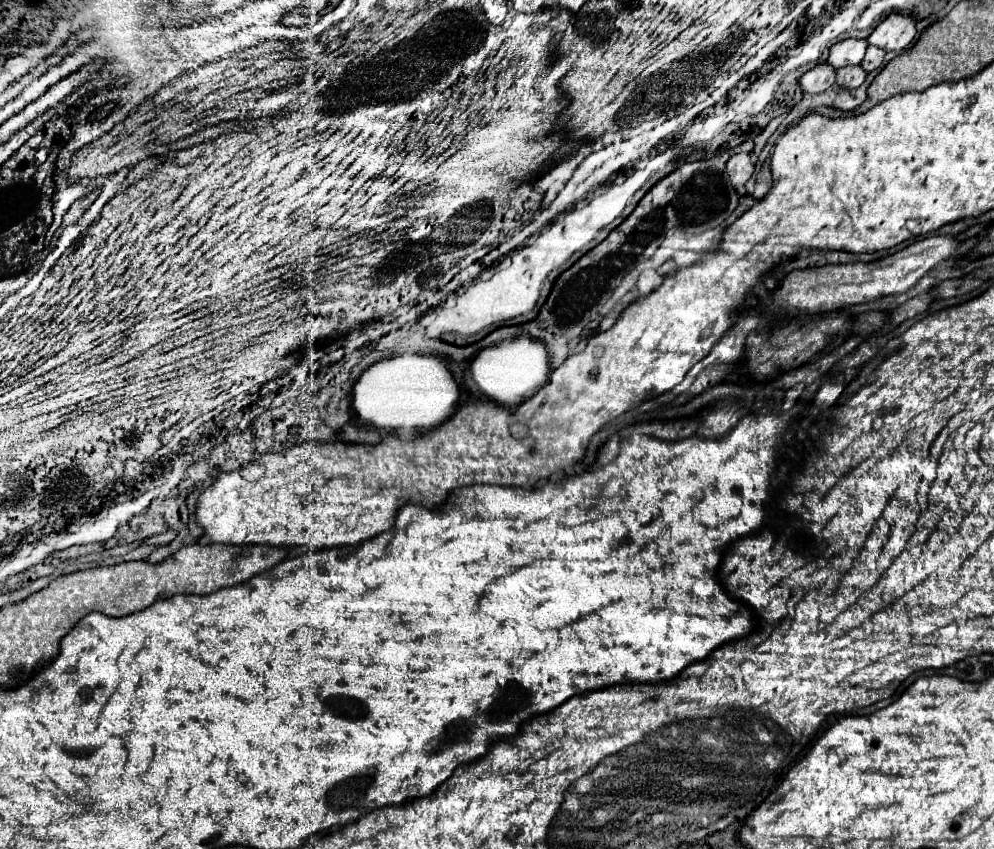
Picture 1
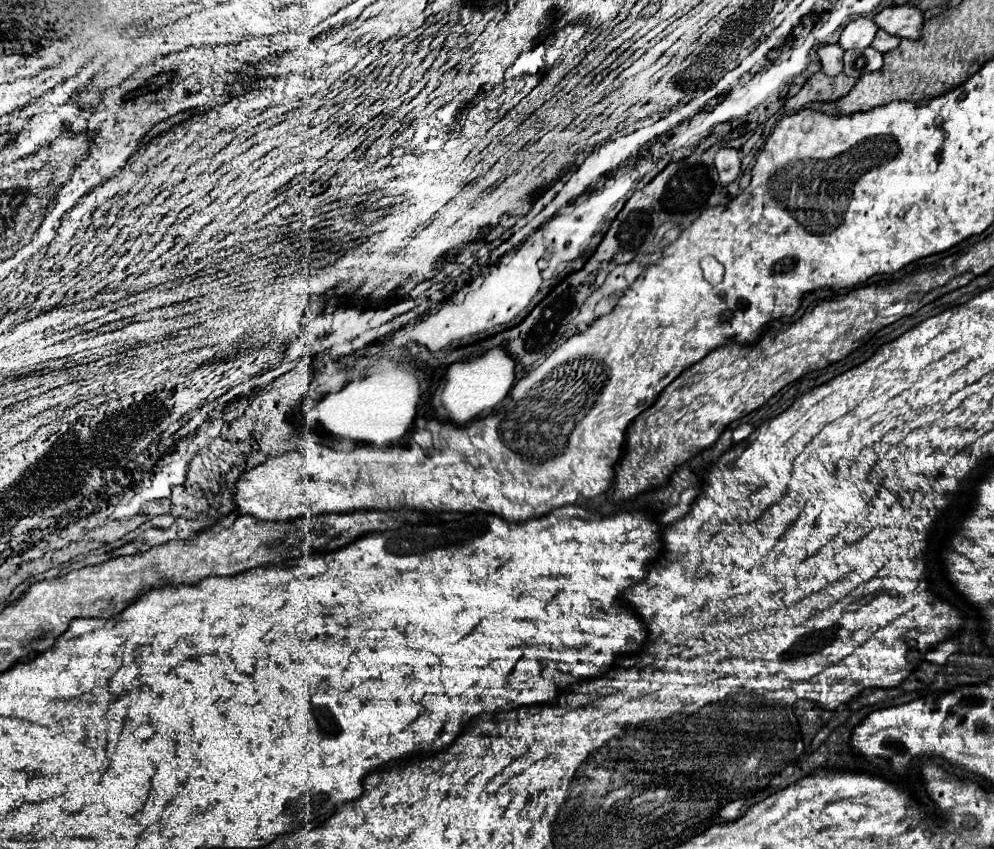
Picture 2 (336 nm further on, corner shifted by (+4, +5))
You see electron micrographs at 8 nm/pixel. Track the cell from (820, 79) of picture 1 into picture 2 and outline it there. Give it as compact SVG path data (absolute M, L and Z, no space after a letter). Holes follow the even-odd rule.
M836 43L836 45L824 45L818 49L820 61L822 61L822 71L826 75L838 75L842 73L842 55L844 49Z

